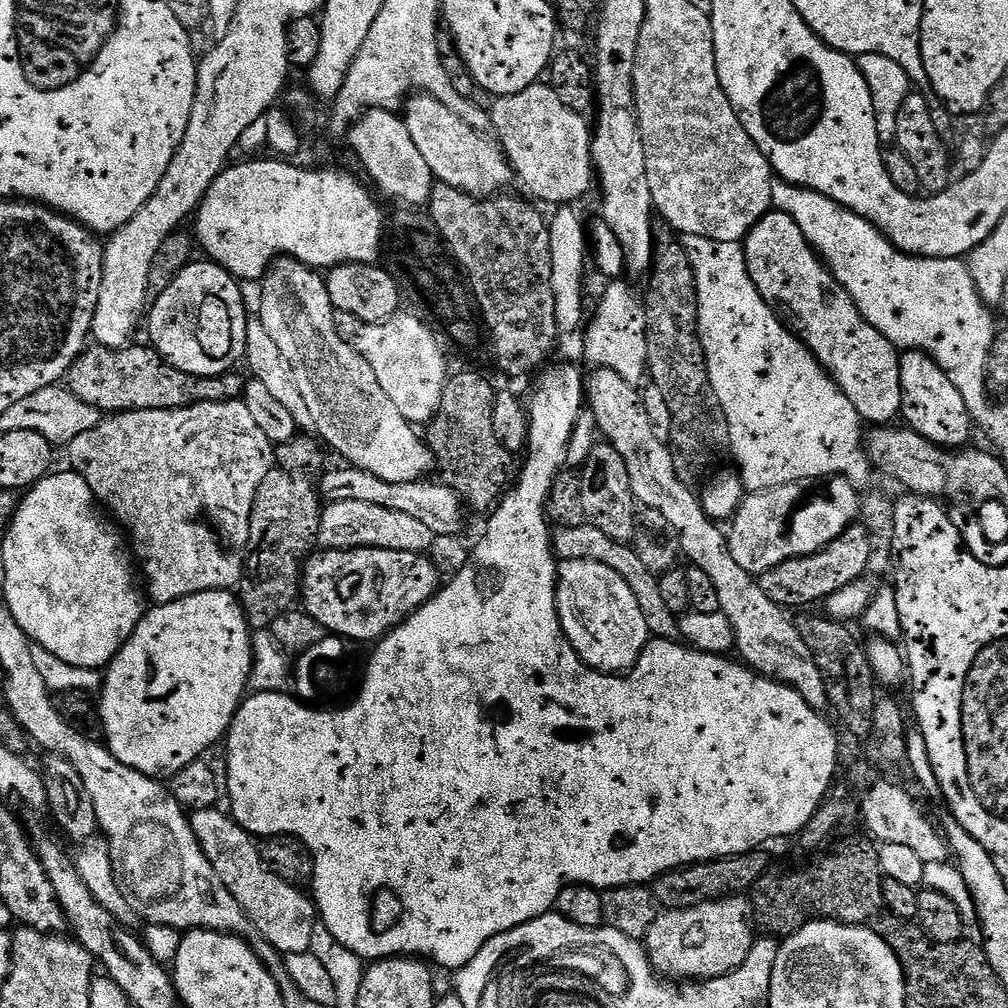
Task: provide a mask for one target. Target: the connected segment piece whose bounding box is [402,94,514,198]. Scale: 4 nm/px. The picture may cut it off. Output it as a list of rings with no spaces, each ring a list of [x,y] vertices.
[[[416,94],[403,105],[402,119],[414,138],[414,146],[426,158],[433,177],[441,184],[449,184],[477,198],[491,198],[503,193],[508,183],[513,182],[514,173],[507,156],[498,143],[485,133],[471,128],[454,110],[450,110],[438,98],[430,94]]]

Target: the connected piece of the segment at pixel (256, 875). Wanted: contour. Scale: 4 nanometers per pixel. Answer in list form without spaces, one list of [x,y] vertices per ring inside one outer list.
[[[219,807],[198,808],[190,816],[192,829],[210,862],[210,866],[214,866],[214,870],[218,874],[218,878],[222,878],[226,890],[230,890],[230,894],[234,894],[238,906],[242,906],[242,910],[248,915],[256,931],[262,934],[262,938],[266,938],[266,942],[270,942],[270,946],[277,948],[285,957],[290,954],[311,952],[314,930],[318,923],[315,903],[301,889],[287,884],[282,878],[278,878],[278,874],[271,872],[262,862],[257,841],[245,832],[227,811],[220,811]]]

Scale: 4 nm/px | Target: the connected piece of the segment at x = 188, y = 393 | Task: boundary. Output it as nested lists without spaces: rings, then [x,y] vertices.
[[[99,346],[85,347],[80,356],[69,366],[66,375],[66,387],[82,402],[100,409],[104,414],[119,414],[122,412],[141,412],[142,410],[174,410],[189,408],[195,404],[206,402],[226,402],[238,400],[244,395],[245,377],[239,376],[239,371],[224,372],[220,376],[195,376],[178,370],[173,364],[167,364],[159,352],[151,346],[145,348],[101,348]]]

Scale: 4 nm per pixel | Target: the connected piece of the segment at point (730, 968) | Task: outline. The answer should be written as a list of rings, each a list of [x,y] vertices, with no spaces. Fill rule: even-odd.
[[[743,895],[724,896],[698,906],[661,911],[642,943],[661,977],[676,982],[703,982],[730,974],[746,962],[754,943],[752,928],[754,932],[749,901]]]

